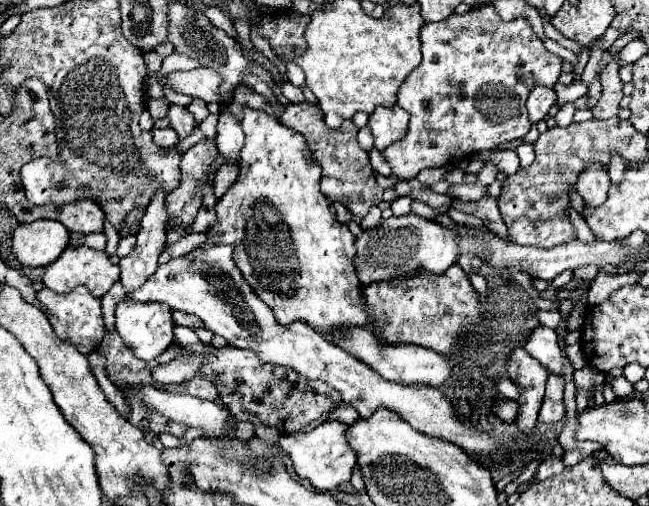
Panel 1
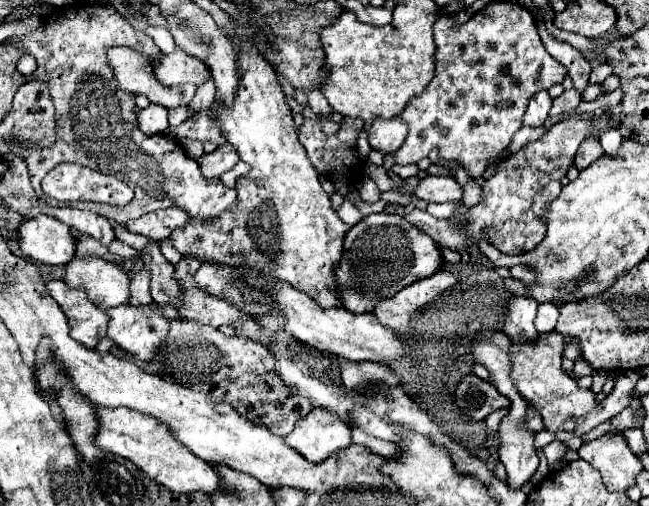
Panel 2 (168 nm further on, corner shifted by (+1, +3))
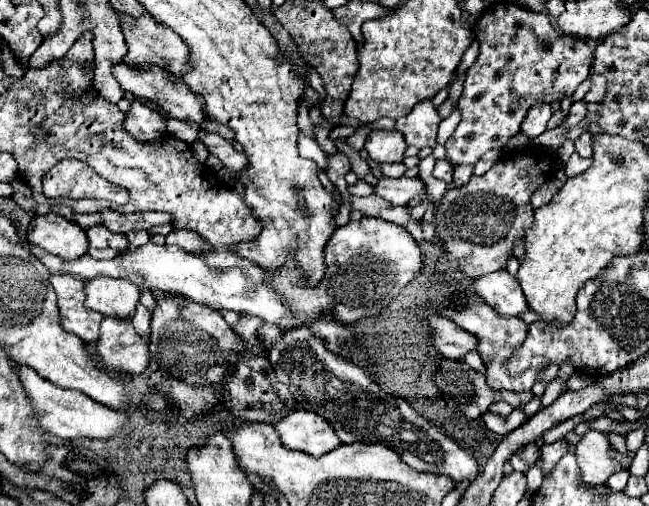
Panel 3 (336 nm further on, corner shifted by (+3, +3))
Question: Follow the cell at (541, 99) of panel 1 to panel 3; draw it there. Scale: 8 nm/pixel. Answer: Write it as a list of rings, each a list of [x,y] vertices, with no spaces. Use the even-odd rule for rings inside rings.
[[[536,104],[532,106],[532,110],[526,114],[524,122],[522,122],[522,132],[530,138],[540,136],[546,130],[546,122],[552,116],[552,108],[550,104]]]

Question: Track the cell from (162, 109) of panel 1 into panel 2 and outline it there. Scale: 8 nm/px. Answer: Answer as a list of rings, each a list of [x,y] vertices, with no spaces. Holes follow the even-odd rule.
[[[150,104],[148,108],[138,112],[136,122],[138,122],[138,128],[148,136],[162,134],[168,128],[168,110],[164,106]]]

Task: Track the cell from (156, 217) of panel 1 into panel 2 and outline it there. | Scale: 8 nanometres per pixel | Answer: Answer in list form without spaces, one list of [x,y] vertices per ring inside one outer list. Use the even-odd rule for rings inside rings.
[[[142,270],[138,278],[130,278],[130,306],[148,306],[152,304],[150,296],[150,272]]]

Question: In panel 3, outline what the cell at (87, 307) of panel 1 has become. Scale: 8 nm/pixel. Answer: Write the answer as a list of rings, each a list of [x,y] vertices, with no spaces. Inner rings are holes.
[[[58,274],[50,278],[50,284],[58,294],[62,328],[76,334],[82,342],[96,342],[100,320],[104,316],[84,306],[84,282],[70,274]]]

